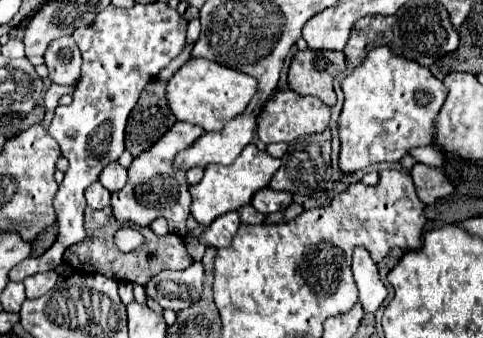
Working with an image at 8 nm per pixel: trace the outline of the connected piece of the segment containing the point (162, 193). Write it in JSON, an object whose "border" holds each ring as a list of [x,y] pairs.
{"border":[[[177,121],[155,145],[151,145],[151,149],[137,155],[129,165],[127,185],[111,195],[111,207],[115,217],[119,217],[119,221],[133,221],[139,225],[149,225],[153,219],[165,217],[169,223],[169,231],[175,231],[185,237],[185,219],[189,215],[191,193],[185,171],[175,167],[175,157],[179,151],[191,147],[203,133],[205,131],[199,129],[199,125]]]}

